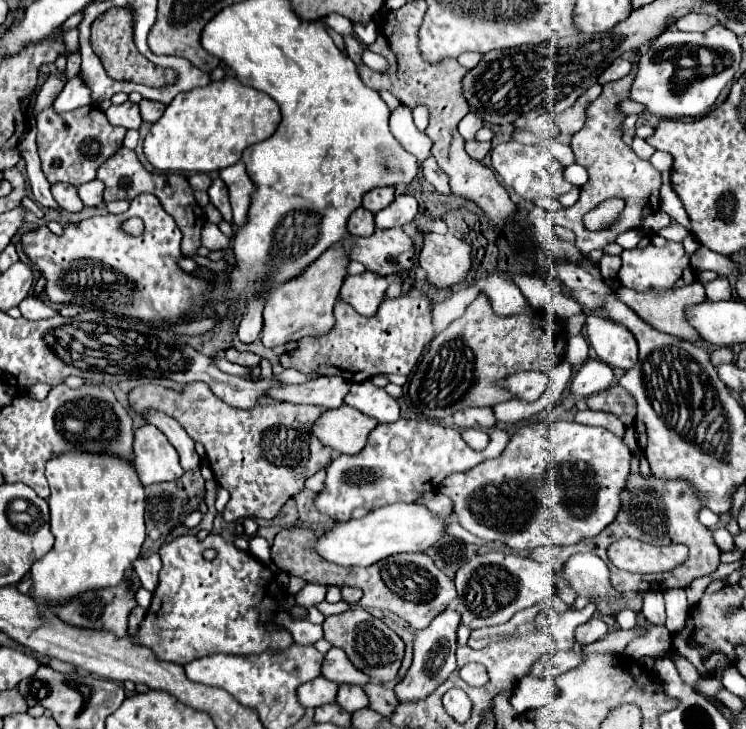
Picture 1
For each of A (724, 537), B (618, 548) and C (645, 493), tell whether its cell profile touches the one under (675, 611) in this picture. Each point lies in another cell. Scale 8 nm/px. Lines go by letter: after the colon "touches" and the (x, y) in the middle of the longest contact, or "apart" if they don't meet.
A: apart
B: apart
C: touches (673, 588)

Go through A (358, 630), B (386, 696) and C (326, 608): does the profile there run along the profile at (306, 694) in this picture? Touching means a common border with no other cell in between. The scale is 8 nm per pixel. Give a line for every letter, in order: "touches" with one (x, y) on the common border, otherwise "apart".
A: apart
B: apart
C: apart

